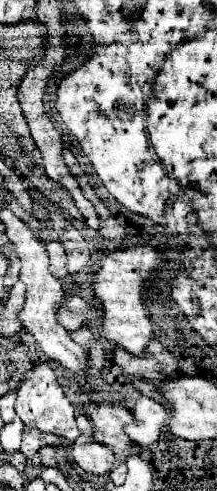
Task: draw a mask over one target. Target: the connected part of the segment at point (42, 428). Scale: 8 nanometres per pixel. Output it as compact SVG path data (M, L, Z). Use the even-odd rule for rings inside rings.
M36 365L26 373L26 381L18 389L18 401L16 401L16 413L22 419L24 427L38 429L40 433L56 433L62 435L68 443L72 443L80 431L76 427L76 409L66 399L60 383L56 381L56 373L50 365Z

